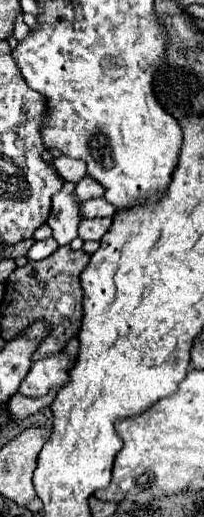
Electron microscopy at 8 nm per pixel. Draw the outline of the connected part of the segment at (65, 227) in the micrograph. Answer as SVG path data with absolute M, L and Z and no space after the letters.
M64 183L64 187L52 197L52 209L46 223L52 227L52 237L58 245L68 245L78 237L78 223L82 221L82 215L78 213L78 201L72 191L74 185Z

